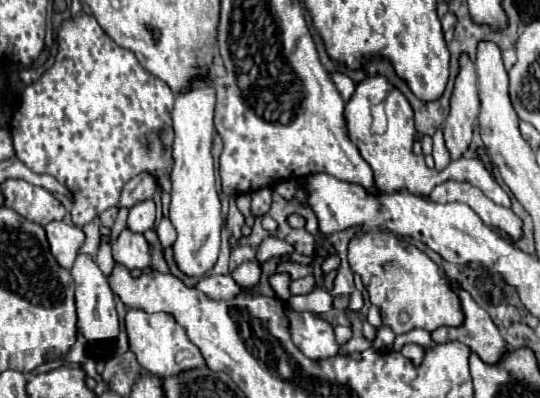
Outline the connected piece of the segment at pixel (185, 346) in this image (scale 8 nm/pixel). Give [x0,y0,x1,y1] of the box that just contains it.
[126,310,204,376]

